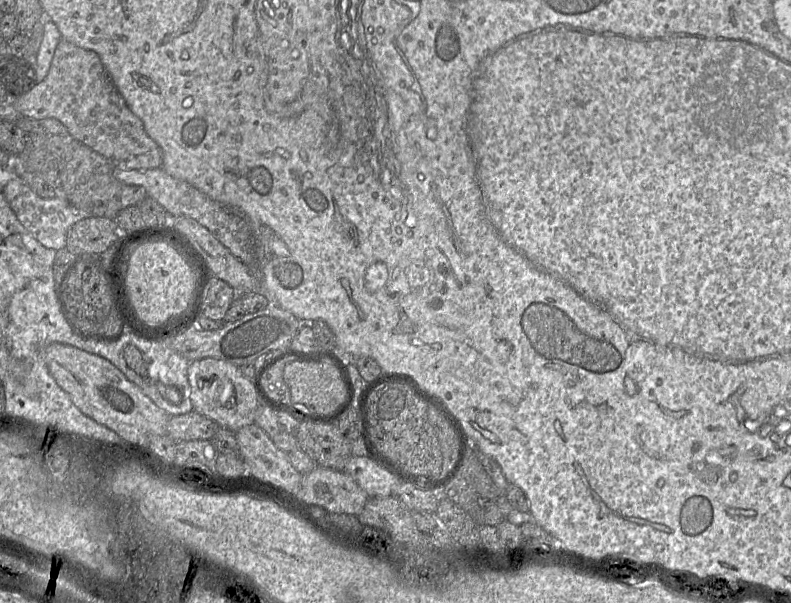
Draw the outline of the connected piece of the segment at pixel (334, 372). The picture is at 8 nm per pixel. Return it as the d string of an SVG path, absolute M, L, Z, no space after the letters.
M328 359L311 362L290 360L284 367L283 378L290 389L292 405L306 407L313 414L332 415L347 402L348 391L341 371Z

